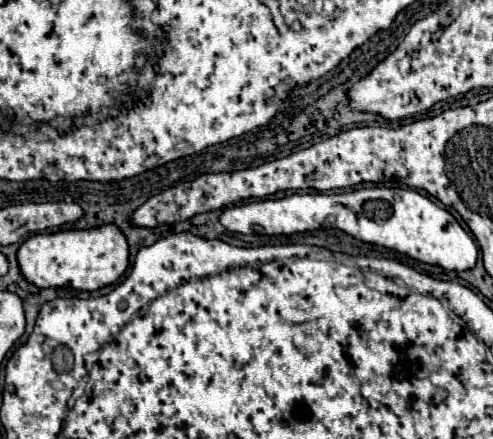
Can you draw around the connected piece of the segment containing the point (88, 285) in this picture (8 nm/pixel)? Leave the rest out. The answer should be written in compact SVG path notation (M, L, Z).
M104 225L88 231L64 229L48 235L32 235L20 245L16 259L22 277L40 289L72 287L78 291L96 291L116 283L126 271L128 243L114 225Z

